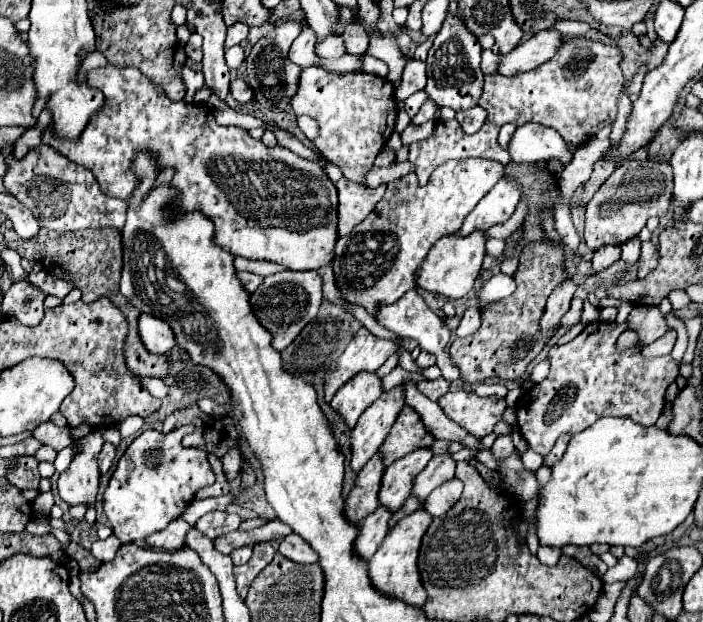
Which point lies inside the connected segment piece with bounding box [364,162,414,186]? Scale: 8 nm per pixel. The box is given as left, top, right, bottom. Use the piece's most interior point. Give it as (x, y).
(375, 176)

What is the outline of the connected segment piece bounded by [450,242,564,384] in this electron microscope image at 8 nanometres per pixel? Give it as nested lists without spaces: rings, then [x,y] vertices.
[[[532,242],[520,254],[520,266],[514,274],[516,292],[500,302],[484,306],[482,312],[482,328],[468,338],[456,338],[450,346],[450,358],[460,370],[460,378],[464,382],[482,382],[488,378],[500,380],[516,380],[524,376],[526,366],[540,354],[546,340],[552,332],[540,332],[540,316],[544,312],[546,300],[550,292],[564,280],[562,274],[564,250],[556,244]]]

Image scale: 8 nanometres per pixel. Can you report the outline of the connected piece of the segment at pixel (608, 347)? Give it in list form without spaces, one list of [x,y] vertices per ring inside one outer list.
[[[592,322],[572,342],[564,346],[552,346],[548,350],[550,374],[546,376],[544,382],[524,392],[524,396],[516,404],[516,420],[520,434],[534,452],[546,456],[552,450],[556,438],[560,438],[562,434],[574,436],[584,428],[592,426],[602,416],[628,416],[642,426],[656,424],[664,406],[664,392],[668,384],[676,378],[680,364],[672,356],[658,356],[652,360],[644,360],[638,348],[628,348],[624,352],[618,352],[614,344],[624,330],[626,324],[618,326],[616,322]]]

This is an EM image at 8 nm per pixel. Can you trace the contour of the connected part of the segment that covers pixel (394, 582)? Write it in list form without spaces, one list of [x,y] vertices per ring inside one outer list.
[[[420,508],[394,524],[394,528],[384,538],[384,544],[380,544],[380,548],[376,550],[376,556],[372,556],[372,560],[368,560],[368,574],[370,574],[372,584],[378,590],[392,594],[396,598],[402,598],[408,604],[424,606],[426,592],[424,592],[424,586],[420,584],[418,552],[420,552],[422,536],[426,534],[430,522],[432,522],[432,516],[424,508]]]

